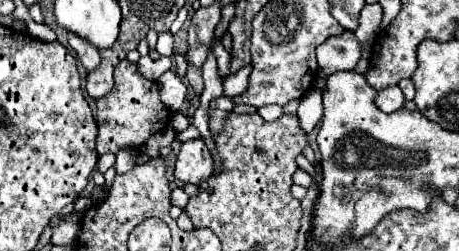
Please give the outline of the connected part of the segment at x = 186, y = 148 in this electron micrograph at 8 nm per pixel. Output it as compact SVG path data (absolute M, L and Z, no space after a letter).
M203 139L183 143L177 153L175 177L183 183L193 183L199 187L211 175L213 175L213 159Z

